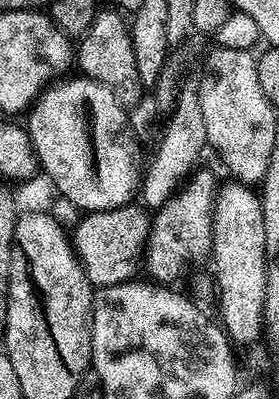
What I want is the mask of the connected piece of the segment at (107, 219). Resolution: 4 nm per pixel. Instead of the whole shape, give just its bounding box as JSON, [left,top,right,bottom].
[74,202,152,288]

